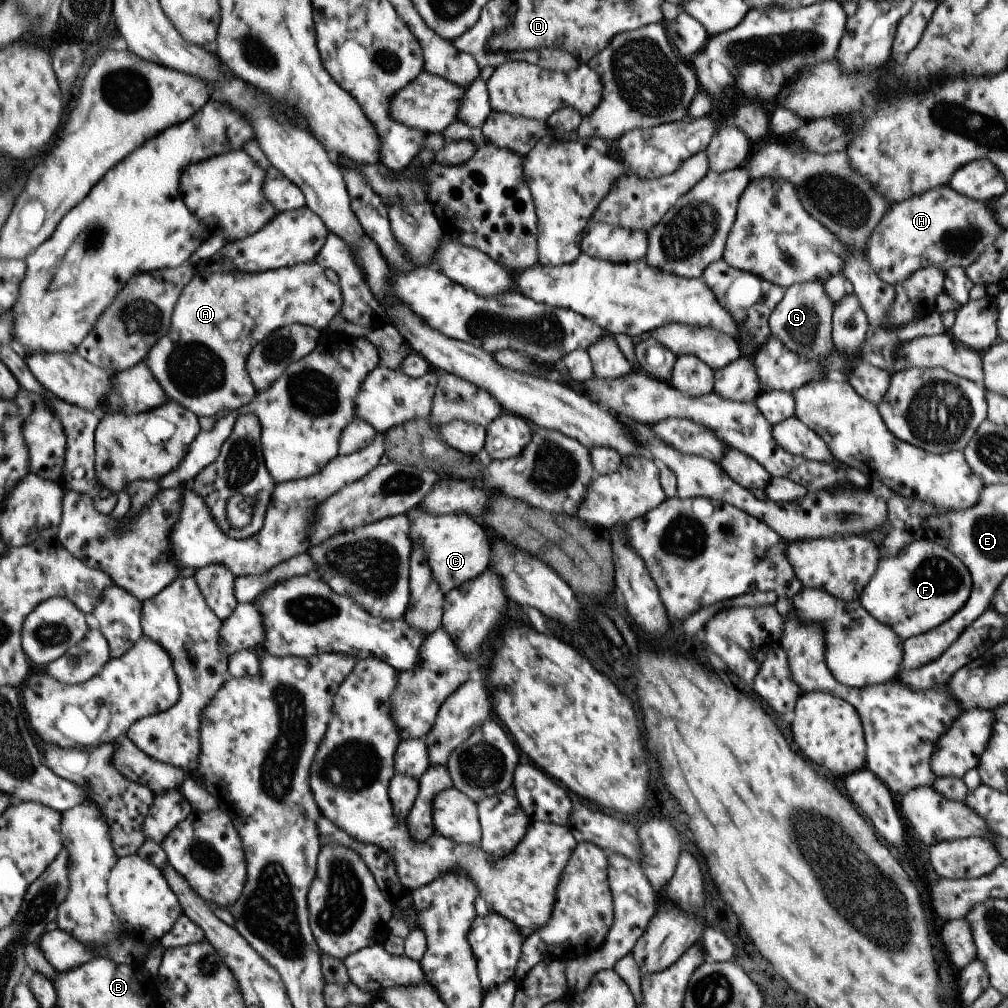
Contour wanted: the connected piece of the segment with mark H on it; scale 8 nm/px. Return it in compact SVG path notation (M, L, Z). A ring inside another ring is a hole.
M941 185L899 203L891 203L866 241L864 257L882 282L895 285L906 280L918 269L930 265L949 265L965 269L994 242L1002 230L1003 228L994 222L994 211L990 202L970 200L956 194L946 185Z

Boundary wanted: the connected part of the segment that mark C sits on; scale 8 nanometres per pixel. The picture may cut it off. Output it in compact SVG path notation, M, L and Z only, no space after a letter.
M417 508L406 513L410 521L412 548L419 546L426 555L426 562L439 591L446 594L455 586L471 581L490 564L490 540L473 517L465 514L431 515Z

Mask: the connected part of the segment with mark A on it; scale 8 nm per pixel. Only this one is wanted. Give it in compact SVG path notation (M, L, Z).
M314 260L298 263L294 266L280 267L279 269L269 270L258 274L239 273L236 271L221 272L218 269L215 269L212 274L195 274L195 276L191 278L191 281L186 286L183 286L179 297L176 299L167 333L162 335L151 346L151 349L147 352L145 358L143 358L143 362L151 376L153 376L153 379L158 383L158 386L161 388L161 391L164 393L167 400L177 402L180 406L183 406L186 410L195 414L195 417L215 416L215 414L219 414L222 410L228 410L228 412L233 411L234 409L246 406L256 394L256 391L251 385L249 376L245 371L247 354L251 352L251 348L254 349L255 346L271 332L274 332L280 327L291 325L292 323L306 325L319 332L326 330L329 321L339 314L341 306L342 297L340 289L337 285L331 284L331 282L327 280L324 270L321 269L321 266L318 266Z

